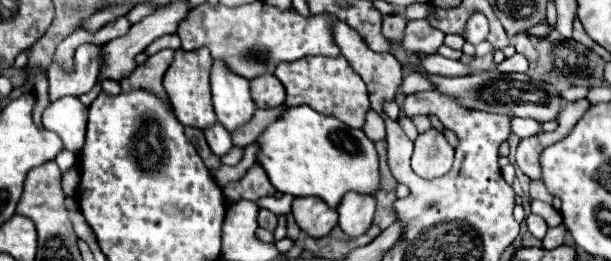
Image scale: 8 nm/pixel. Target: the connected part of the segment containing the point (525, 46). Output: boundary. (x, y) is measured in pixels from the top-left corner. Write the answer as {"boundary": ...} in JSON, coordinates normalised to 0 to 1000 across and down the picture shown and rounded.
{"boundary":[[[848,130],[848,146],[845,146],[845,192],[851,207],[858,207],[864,230],[877,230],[881,222],[877,184],[871,176],[871,161],[867,161],[867,146],[861,130]]]}

